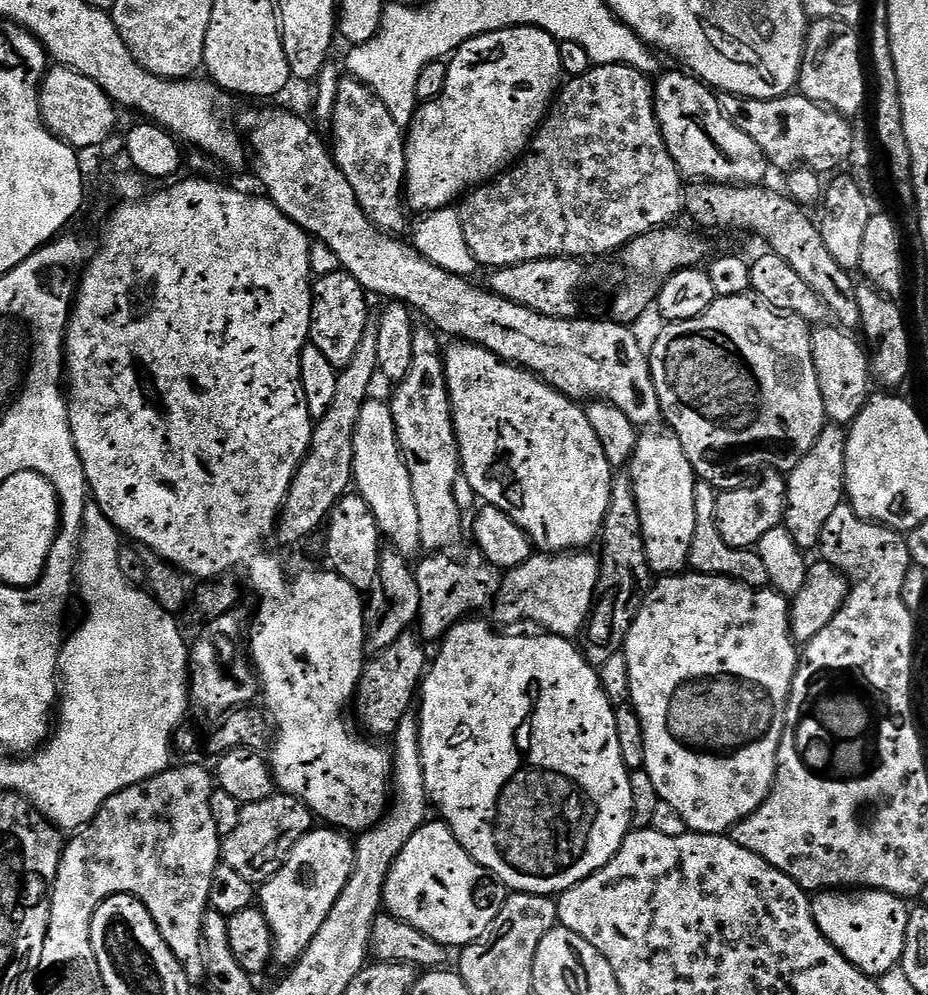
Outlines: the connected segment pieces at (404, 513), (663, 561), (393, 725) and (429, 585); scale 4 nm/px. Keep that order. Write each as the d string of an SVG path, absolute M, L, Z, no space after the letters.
M368 398L361 406L353 432L353 474L355 491L370 506L380 528L380 535L396 551L405 554L422 548L418 530L418 508L414 506L414 490L410 482L408 463L400 451L399 438L391 407L380 400Z
M652 426L647 430L641 431L636 438L636 449L632 455L632 459L626 465L627 479L632 481L632 499L636 502L636 513L640 519L640 533L644 539L644 554L649 569L656 574L680 574L688 568L688 555L690 554L690 546L694 538L694 526L696 525L696 481L698 479L696 471L690 466L690 462L686 458L686 450L682 450L682 442L674 435L671 428L667 426Z
M405 634L395 640L389 648L377 651L373 660L371 657L364 675L360 678L358 691L354 696L354 708L356 704L356 716L361 724L359 727L369 728L373 732L373 737L391 737L404 716L409 715L408 707L411 704L413 707L417 699L418 689L426 675L426 665L430 660L430 656L424 653L423 646L425 647L419 635Z
M469 546L465 552L460 552L457 556L432 555L436 556L426 557L420 565L417 563L414 568L420 599L418 632L425 641L440 642L455 624L459 624L469 614L475 613L472 612L475 608L487 606L488 584L494 583L495 585L502 572L501 569L495 568L475 546Z

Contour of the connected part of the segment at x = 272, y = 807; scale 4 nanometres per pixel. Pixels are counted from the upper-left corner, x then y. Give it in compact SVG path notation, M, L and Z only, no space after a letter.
M273 794L262 802L243 805L238 818L238 826L234 826L234 830L223 837L223 863L228 864L230 870L238 870L238 874L242 874L242 878L249 880L253 886L263 884L274 875L277 865L289 855L290 850L295 848L296 841L303 839L305 833L309 831L308 820L310 821L309 813L295 796Z

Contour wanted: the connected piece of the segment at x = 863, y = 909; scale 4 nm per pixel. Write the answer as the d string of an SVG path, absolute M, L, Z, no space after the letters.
M861 888L859 890L824 890L813 895L810 900L812 917L822 930L822 934L838 951L845 956L858 971L867 976L879 978L891 968L903 961L906 946L906 930L908 929L909 905L901 897L892 892L881 892L878 888Z

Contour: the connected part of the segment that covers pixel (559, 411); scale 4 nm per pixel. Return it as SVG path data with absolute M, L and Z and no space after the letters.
M467 342L453 343L453 348L447 349L444 356L444 377L448 380L448 397L452 403L452 421L456 431L456 441L460 447L460 467L463 479L475 490L477 497L484 504L492 504L498 510L510 514L510 518L528 535L529 540L541 553L559 554L569 550L584 550L589 547L592 539L601 535L604 527L604 519L610 506L612 497L612 482L614 469L604 457L602 442L598 442L598 434L594 434L594 426L590 426L590 418L587 411L577 401L563 396L557 388L551 388L544 383L534 372L521 368L519 364L513 364L502 358L498 358L490 350L486 350L477 344Z

